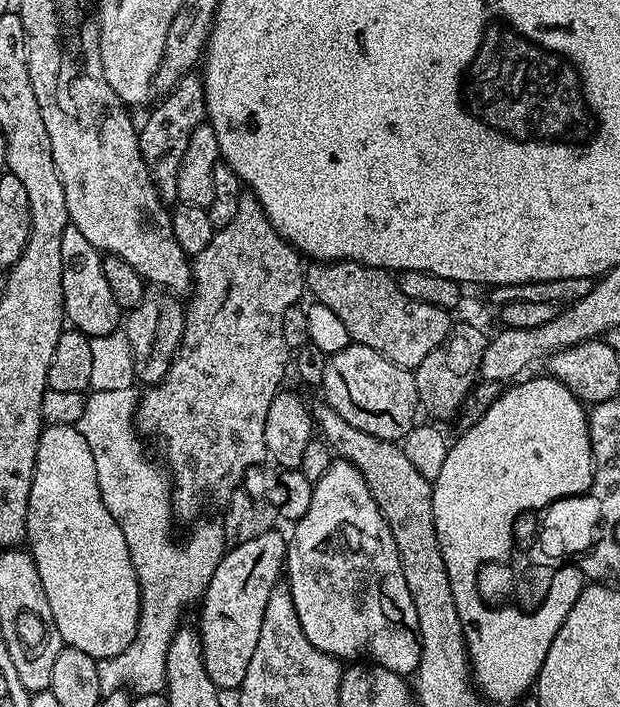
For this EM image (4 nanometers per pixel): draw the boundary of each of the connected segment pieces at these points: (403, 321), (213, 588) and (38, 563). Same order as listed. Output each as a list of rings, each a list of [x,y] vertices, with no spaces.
[[[353,260],[312,262],[306,268],[306,288],[315,303],[326,306],[346,326],[349,337],[370,350],[378,350],[382,358],[398,366],[414,370],[438,347],[454,327],[449,309],[414,302],[398,290],[396,277],[383,268],[371,268]]]
[[[266,532],[250,542],[229,547],[218,562],[218,570],[214,570],[214,578],[210,578],[210,586],[206,586],[199,601],[198,631],[202,642],[202,662],[206,666],[206,678],[217,689],[239,689],[240,683],[246,678],[246,670],[250,667],[250,658],[254,658],[254,650],[258,650],[258,634],[262,634],[262,618],[266,618],[266,604],[270,602],[273,590],[281,583],[288,559],[289,541],[285,537],[283,540],[278,532]]]
[[[47,425],[40,434],[38,454],[36,455],[36,473],[34,482],[30,486],[30,506],[28,507],[28,538],[27,547],[34,558],[34,566],[38,570],[38,578],[42,578],[42,590],[46,590],[46,602],[50,602],[50,614],[54,614],[54,626],[58,626],[61,641],[74,650],[82,650],[82,654],[90,654],[95,660],[109,660],[130,642],[134,642],[136,631],[140,628],[140,587],[138,578],[134,574],[134,562],[130,562],[130,550],[126,550],[126,537],[114,518],[110,518],[110,510],[102,502],[102,494],[98,490],[98,470],[94,470],[94,454],[90,454],[90,446],[86,446],[86,438],[82,438],[75,426]]]

